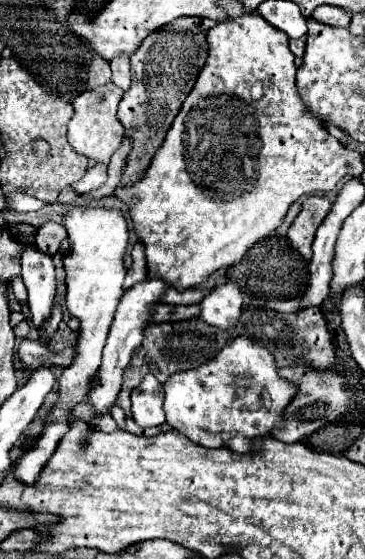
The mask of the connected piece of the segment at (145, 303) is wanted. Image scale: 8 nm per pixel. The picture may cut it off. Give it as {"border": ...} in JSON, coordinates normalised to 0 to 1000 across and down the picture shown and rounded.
{"border":[[[392,501],[381,508],[370,508],[359,519],[348,519],[321,547],[321,558],[315,558],[315,569],[310,569],[310,580],[299,587],[299,601],[293,601],[293,615],[282,623],[282,648],[271,655],[271,683],[266,691],[249,698],[244,705],[244,726],[255,730],[255,741],[266,744],[282,744],[299,737],[299,730],[310,726],[326,698],[332,698],[332,687],[337,687],[337,658],[348,658],[353,644],[359,644],[359,633],[364,626],[386,615],[392,608],[392,590],[397,583],[408,580],[408,569],[419,562],[419,547],[436,540],[430,533],[458,519],[463,512],[458,508],[441,508],[436,501]]]}

